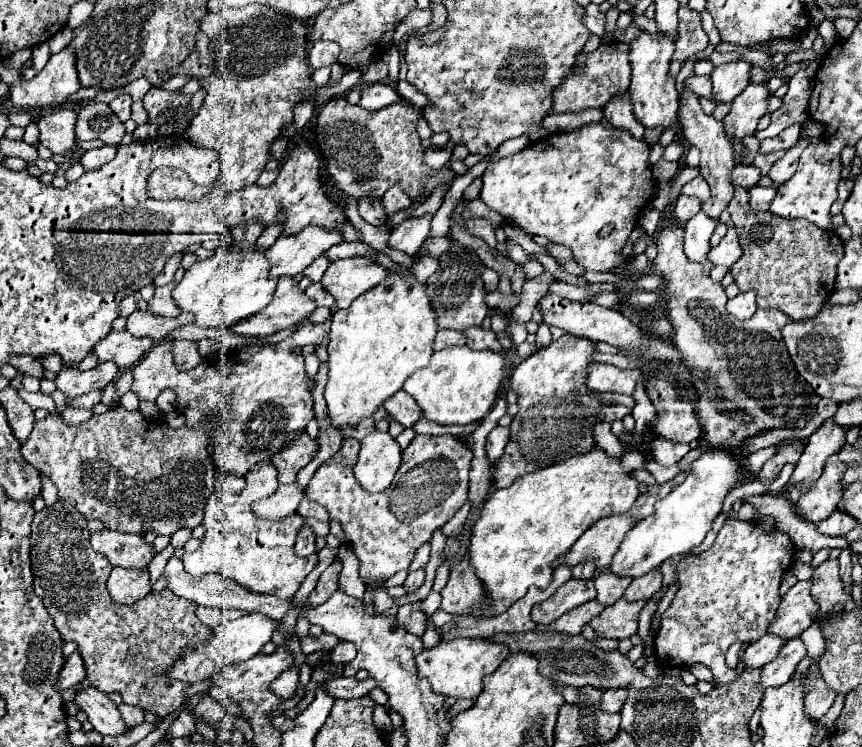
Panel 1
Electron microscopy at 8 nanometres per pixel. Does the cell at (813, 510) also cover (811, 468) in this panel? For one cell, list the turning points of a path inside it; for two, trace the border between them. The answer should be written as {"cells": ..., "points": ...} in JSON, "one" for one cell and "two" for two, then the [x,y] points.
{"cells":"two","points":[[794,503],[797,501],[798,496],[802,495],[802,492],[812,487],[817,482],[817,479],[821,477],[825,463],[833,455],[838,454]]}

